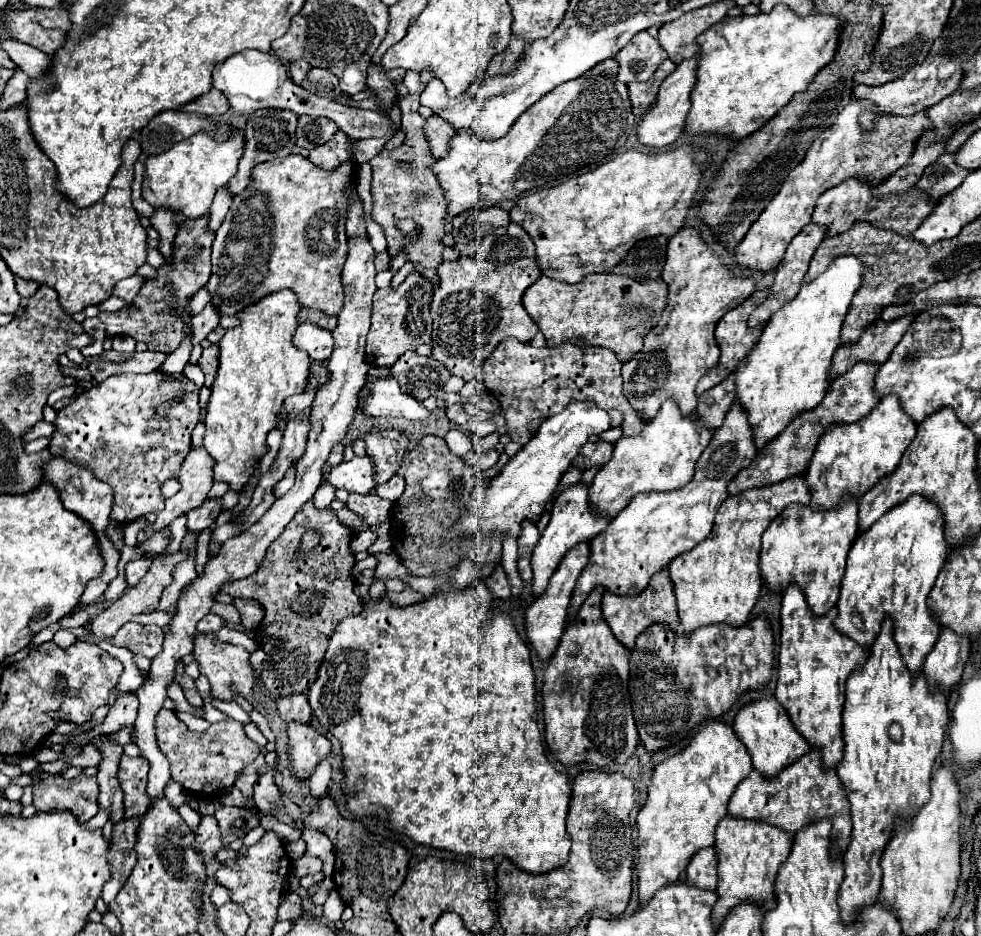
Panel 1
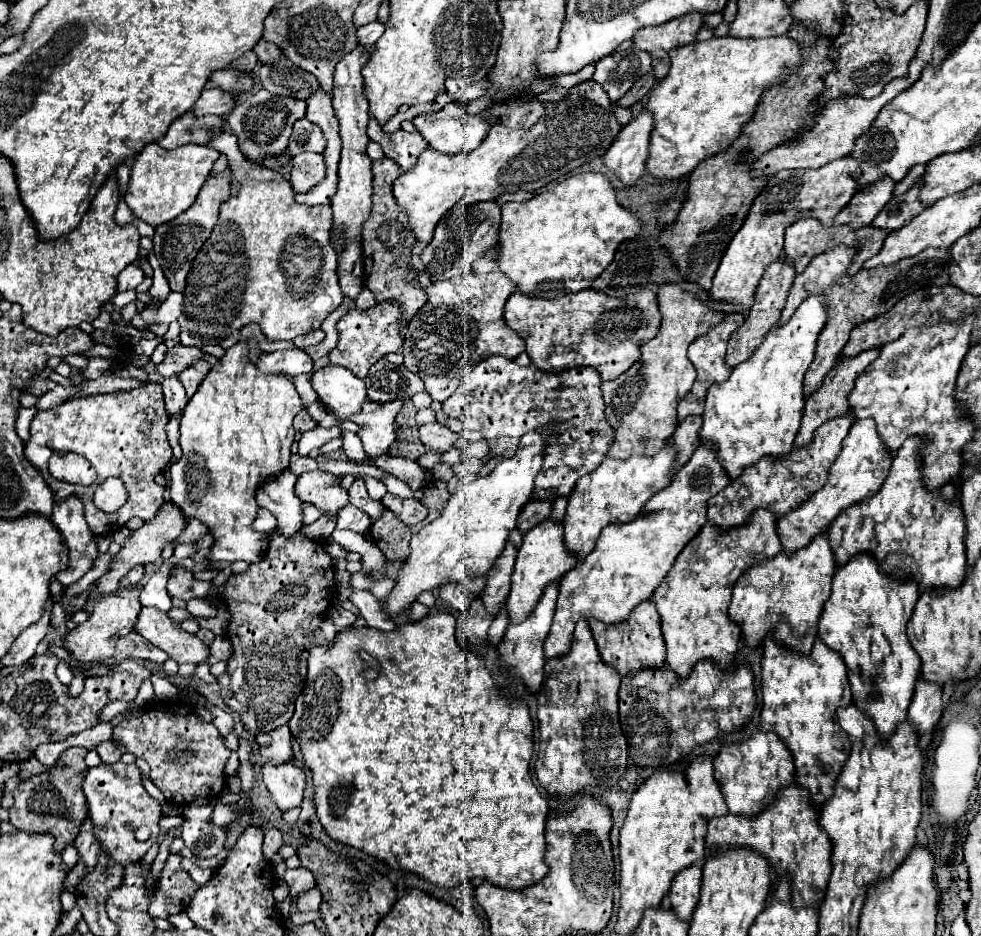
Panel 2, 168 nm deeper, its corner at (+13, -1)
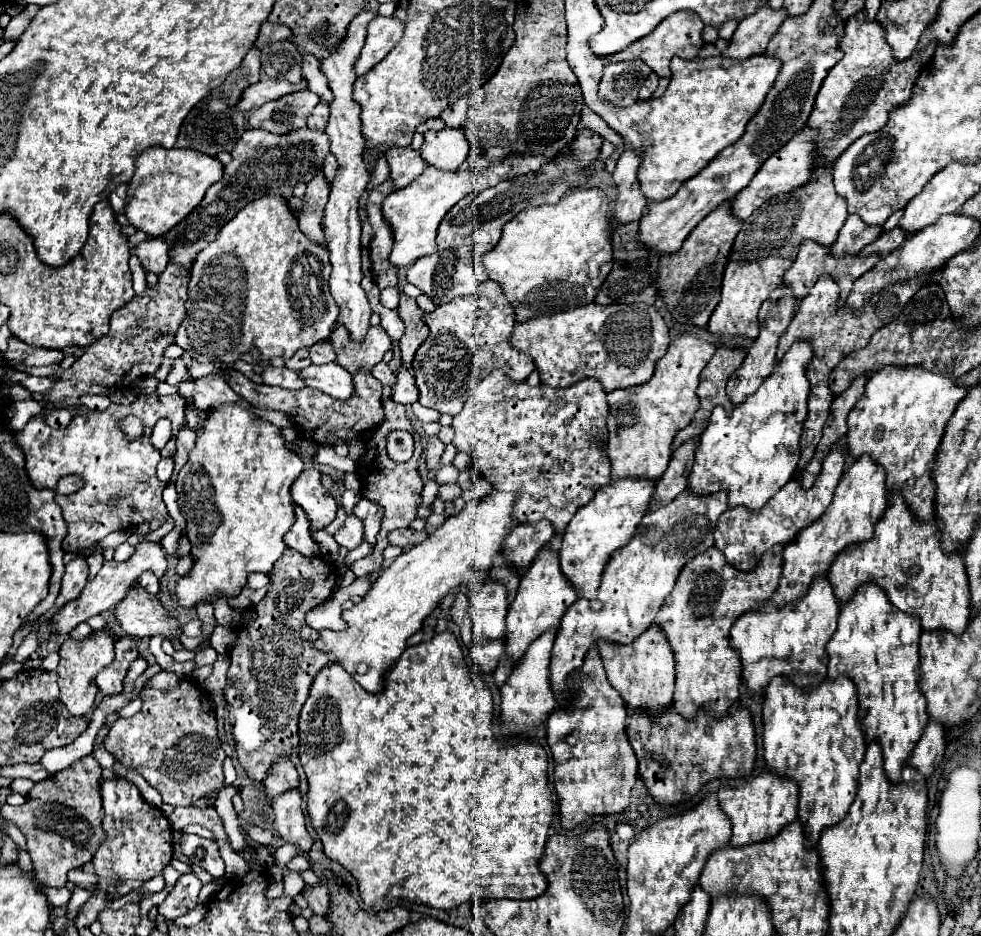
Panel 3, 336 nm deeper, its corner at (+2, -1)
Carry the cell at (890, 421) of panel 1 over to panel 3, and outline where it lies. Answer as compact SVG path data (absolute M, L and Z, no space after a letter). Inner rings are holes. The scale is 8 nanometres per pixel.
M861 455L851 463L851 467L843 473L833 501L827 511L815 523L807 525L791 543L783 549L783 575L779 587L771 599L797 599L797 595L805 595L805 587L809 587L809 579L813 575L821 575L821 571L829 571L835 555L841 553L847 545L871 539L873 525L883 515L887 507L887 483L885 469L871 459L871 455Z

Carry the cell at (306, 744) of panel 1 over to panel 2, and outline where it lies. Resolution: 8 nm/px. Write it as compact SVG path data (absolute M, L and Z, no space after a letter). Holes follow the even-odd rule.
M294 761L284 765L264 765L262 779L272 795L272 801L282 813L302 803L306 779L304 779L304 771L296 767Z

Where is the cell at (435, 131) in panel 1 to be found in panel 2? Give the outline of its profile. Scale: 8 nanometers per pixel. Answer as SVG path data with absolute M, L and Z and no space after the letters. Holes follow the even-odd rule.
M370 119L370 123L368 123L368 135L370 135L370 139L380 143L384 155L394 159L404 173L416 165L418 155L428 147L428 143L424 143L422 135L416 131L414 133L384 135L380 125L376 125L374 119Z

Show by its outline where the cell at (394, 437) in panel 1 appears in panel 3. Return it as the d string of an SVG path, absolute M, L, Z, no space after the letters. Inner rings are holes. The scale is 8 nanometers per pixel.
M361 497L359 503L355 505L353 513L365 521L365 539L371 545L375 545L375 537L377 537L377 533L381 529L381 519L383 519L383 513L385 513L383 507L379 503L371 501L371 499Z

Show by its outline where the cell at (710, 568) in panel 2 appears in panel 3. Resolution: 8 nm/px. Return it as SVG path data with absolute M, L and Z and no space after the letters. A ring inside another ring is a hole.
M773 545L771 549L767 549L761 559L757 561L753 571L739 571L737 567L729 565L723 557L723 553L719 553L719 549L707 547L705 551L701 551L699 555L695 555L679 573L675 589L671 591L671 595L665 599L665 603L661 605L655 623L659 623L669 639L671 649L675 651L675 697L673 697L673 707L685 715L685 717L693 717L697 707L705 707L713 717L721 717L741 695L739 685L741 685L741 657L737 653L737 649L731 647L731 639L729 639L729 629L733 627L733 623L737 621L737 617L741 617L749 607L757 607L759 601L769 599L775 589L779 587L779 579L781 579L781 571L783 571L783 545Z

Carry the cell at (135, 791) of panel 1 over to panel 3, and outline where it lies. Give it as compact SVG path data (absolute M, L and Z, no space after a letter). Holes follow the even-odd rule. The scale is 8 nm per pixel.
M101 779L103 797L103 833L105 841L99 845L93 867L99 877L105 879L151 879L163 871L173 859L173 829L167 815L149 805L135 783L127 779Z

